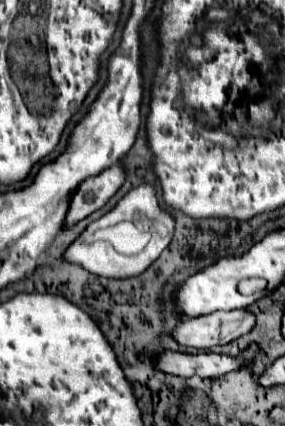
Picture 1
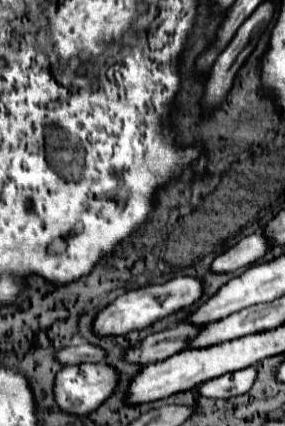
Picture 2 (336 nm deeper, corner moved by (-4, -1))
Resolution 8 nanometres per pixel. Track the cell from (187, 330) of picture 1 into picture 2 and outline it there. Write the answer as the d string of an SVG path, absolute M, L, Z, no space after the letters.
M80 342L80 344L70 344L60 350L58 354L60 362L66 364L78 364L78 362L104 362L106 360L106 350L102 346L94 346L90 342Z

